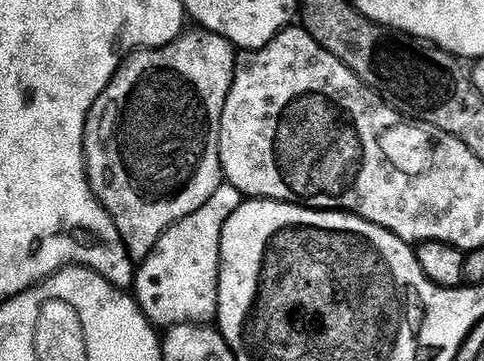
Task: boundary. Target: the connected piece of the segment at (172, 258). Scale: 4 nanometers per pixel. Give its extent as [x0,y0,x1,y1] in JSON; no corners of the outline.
[134,183,242,326]

